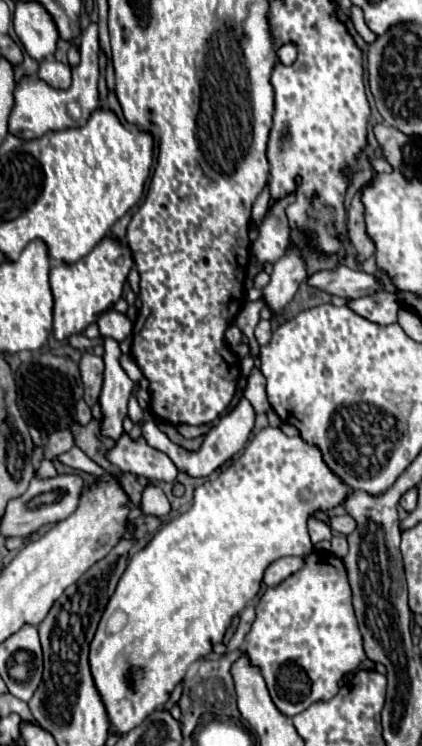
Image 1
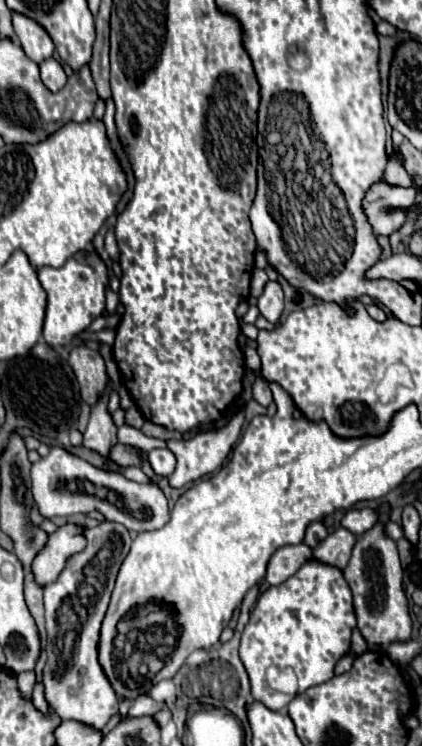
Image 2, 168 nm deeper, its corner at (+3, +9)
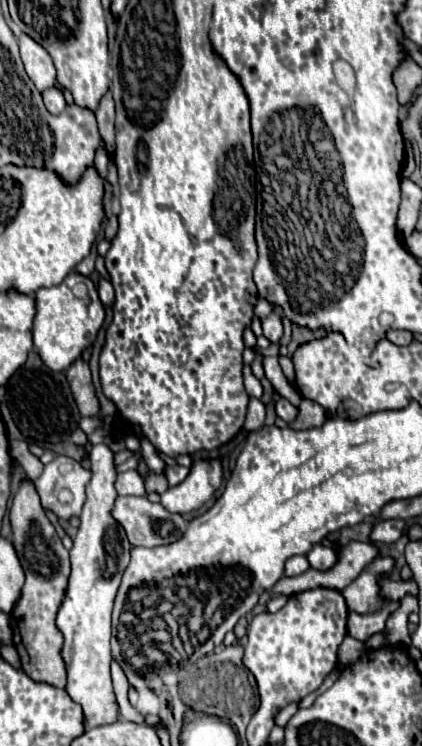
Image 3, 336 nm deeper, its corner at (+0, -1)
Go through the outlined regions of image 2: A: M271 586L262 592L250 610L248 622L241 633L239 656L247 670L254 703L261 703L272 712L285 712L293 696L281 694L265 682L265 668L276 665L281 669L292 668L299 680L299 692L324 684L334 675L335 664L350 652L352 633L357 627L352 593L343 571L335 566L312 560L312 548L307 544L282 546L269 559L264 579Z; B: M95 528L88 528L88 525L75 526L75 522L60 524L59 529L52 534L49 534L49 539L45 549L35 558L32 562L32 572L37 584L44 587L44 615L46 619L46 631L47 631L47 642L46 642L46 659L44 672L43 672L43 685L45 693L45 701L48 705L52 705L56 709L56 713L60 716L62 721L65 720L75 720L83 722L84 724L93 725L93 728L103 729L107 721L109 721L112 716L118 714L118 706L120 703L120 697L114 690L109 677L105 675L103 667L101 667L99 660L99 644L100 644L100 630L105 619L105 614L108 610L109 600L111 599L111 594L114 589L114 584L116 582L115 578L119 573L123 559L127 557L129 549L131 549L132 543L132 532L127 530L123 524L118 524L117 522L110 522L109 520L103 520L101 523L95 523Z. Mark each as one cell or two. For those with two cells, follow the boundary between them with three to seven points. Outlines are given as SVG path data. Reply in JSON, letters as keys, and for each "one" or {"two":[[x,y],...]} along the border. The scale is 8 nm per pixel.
{"A":{"two":[[311,559],[305,561],[283,583],[271,586]]},"B":{"two":[[84,526],[81,534],[85,545],[65,561],[54,580],[43,586]]}}

